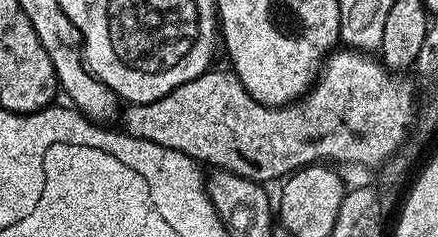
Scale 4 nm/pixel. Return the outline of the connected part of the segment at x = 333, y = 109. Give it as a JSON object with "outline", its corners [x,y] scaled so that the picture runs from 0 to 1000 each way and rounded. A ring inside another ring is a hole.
{"outline":[[[772,203],[747,228],[742,262],[735,266],[735,291],[705,380],[699,384],[694,409],[678,430],[660,430],[655,447],[596,447],[573,397],[562,384],[557,354],[548,354],[548,338],[537,321],[532,291],[495,295],[482,287],[470,308],[447,321],[447,338],[429,338],[429,354],[411,354],[411,371],[402,371],[393,388],[384,388],[384,405],[374,405],[365,422],[347,422],[326,447],[290,443],[276,468],[274,511],[279,506],[285,561],[299,565],[306,582],[326,582],[347,608],[365,608],[374,624],[393,624],[402,641],[420,641],[432,667],[450,675],[454,688],[468,692],[479,709],[502,717],[527,717],[532,734],[557,743],[578,768],[616,776],[623,751],[632,759],[651,755],[676,717],[687,717],[692,700],[719,696],[728,675],[742,675],[753,692],[774,692],[772,684],[801,684],[808,700],[863,700],[897,667],[922,616],[934,578],[938,540],[950,498],[950,363],[936,333],[927,329],[913,304],[890,300],[881,278],[872,274],[861,241],[847,236],[842,224],[804,211],[797,203]]]}

